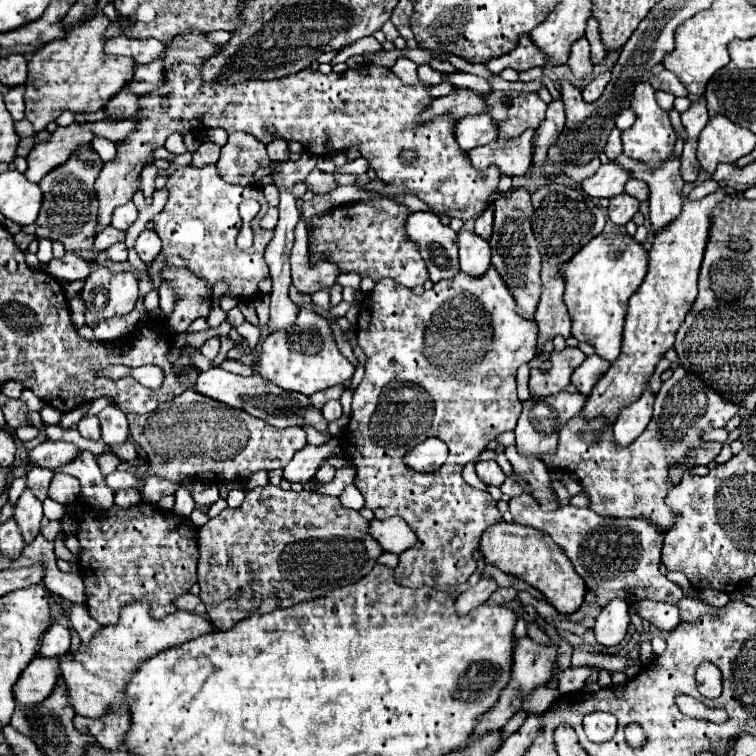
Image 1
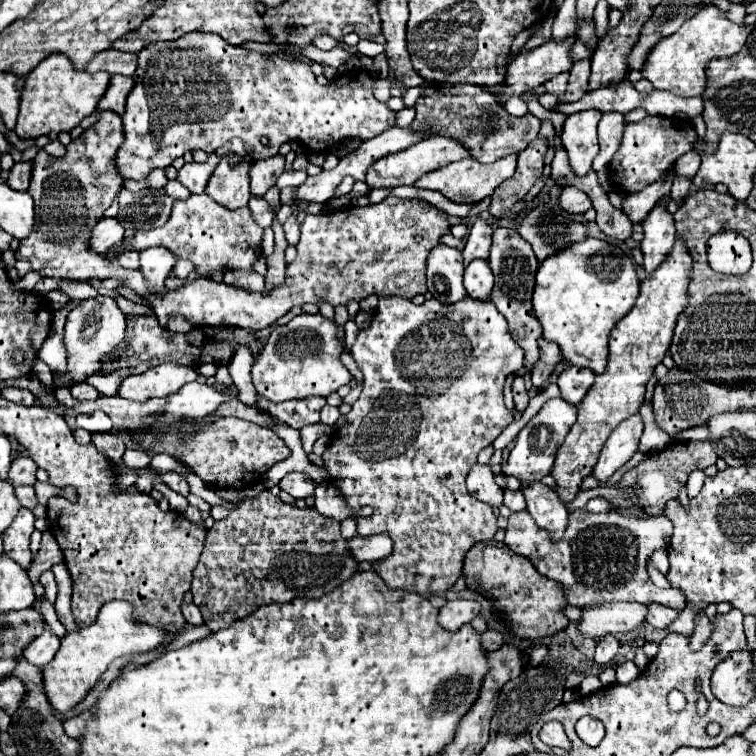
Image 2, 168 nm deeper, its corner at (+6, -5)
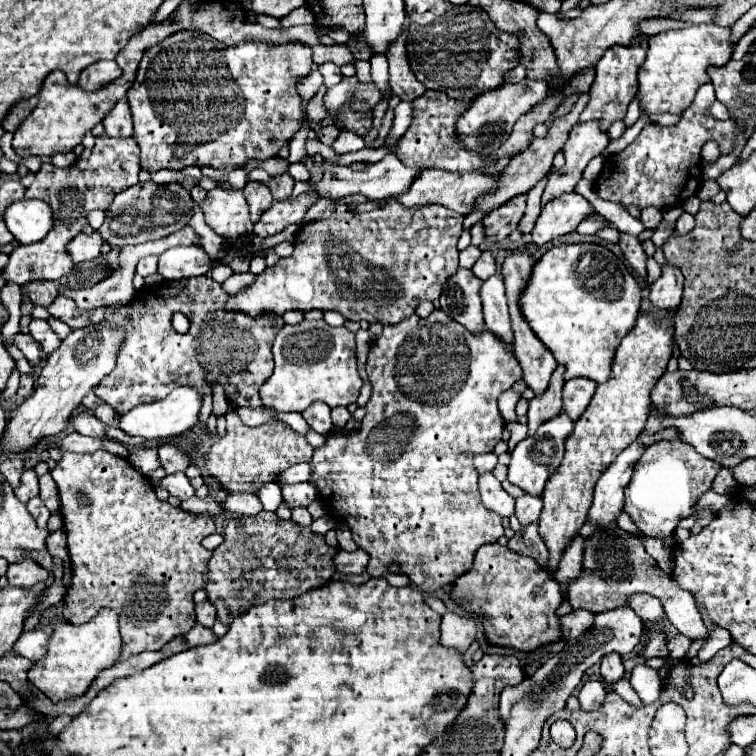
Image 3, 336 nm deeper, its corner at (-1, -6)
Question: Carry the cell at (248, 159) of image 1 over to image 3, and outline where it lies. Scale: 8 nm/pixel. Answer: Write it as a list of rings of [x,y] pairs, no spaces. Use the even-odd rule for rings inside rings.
[[[211,189],[199,207],[203,209],[205,223],[233,245],[241,245],[245,237],[253,233],[247,201],[243,199],[241,189]]]

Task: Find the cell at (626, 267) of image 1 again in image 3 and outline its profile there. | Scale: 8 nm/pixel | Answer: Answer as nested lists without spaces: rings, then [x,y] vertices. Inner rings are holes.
[[[593,243],[579,245],[555,245],[551,247],[533,267],[531,279],[527,281],[523,293],[519,295],[519,309],[529,323],[531,331],[537,339],[553,353],[559,365],[565,367],[563,379],[585,377],[595,383],[603,383],[609,379],[613,355],[621,343],[621,339],[633,329],[639,317],[641,291],[637,281],[631,277],[623,261],[619,261],[609,249]]]

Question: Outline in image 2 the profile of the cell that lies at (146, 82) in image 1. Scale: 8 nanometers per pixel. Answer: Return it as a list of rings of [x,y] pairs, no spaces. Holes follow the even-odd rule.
[[[122,74],[112,76],[110,86],[98,104],[98,110],[114,110],[118,114],[124,114],[124,102],[126,102],[128,92],[134,88],[134,84],[136,84],[134,78],[128,78]]]

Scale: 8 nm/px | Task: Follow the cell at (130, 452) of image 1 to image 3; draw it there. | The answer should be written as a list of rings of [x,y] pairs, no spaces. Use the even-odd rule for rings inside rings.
[[[77,413],[71,417],[71,423],[75,427],[77,433],[81,435],[89,435],[89,437],[95,437],[95,439],[103,439],[105,435],[105,423],[101,423],[93,413]]]

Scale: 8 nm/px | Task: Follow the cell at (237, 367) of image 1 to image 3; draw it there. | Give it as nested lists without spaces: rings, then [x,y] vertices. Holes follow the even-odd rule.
[[[311,403],[311,407],[307,407],[301,415],[303,419],[309,423],[309,427],[321,435],[327,435],[333,429],[331,417],[329,417],[329,407],[325,403]]]

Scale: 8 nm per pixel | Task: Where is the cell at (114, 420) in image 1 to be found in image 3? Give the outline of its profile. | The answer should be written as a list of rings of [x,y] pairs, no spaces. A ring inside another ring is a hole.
[[[99,403],[97,405],[97,409],[95,409],[95,417],[99,419],[99,421],[103,421],[103,423],[113,423],[113,419],[115,419],[115,409],[111,407],[111,405],[107,405],[107,403]]]

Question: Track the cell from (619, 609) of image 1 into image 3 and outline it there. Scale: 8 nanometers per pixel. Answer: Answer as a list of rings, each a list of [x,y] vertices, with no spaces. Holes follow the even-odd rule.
[[[605,655],[601,659],[601,677],[607,685],[617,683],[619,679],[623,679],[623,663],[621,663],[621,655]]]

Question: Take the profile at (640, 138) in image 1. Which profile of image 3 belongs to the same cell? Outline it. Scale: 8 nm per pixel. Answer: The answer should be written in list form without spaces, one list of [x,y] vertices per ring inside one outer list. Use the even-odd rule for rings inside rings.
[[[711,83],[701,85],[695,101],[683,113],[683,119],[677,125],[661,127],[651,123],[621,153],[607,155],[603,171],[595,181],[597,195],[605,201],[621,205],[623,209],[635,205],[639,209],[655,207],[659,211],[675,207],[685,197],[695,195],[701,183],[701,175],[699,175],[701,147],[707,141],[715,141],[719,145],[721,155],[729,155],[735,149],[735,141],[739,133],[735,121],[717,121],[709,113],[713,101],[715,101],[715,91]]]

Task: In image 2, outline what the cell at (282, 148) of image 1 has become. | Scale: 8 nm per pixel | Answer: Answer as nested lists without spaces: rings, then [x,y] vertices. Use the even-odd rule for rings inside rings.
[[[276,154],[264,160],[256,160],[250,170],[250,182],[252,182],[252,194],[264,196],[264,192],[274,186],[276,178],[284,172],[284,156]]]

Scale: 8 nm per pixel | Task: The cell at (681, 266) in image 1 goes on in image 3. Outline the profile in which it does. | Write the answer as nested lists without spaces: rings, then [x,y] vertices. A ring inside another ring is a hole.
[[[665,311],[663,319],[659,321],[649,313],[639,315],[635,327],[623,337],[613,357],[609,381],[597,385],[587,411],[579,417],[571,435],[565,439],[565,457],[545,483],[543,511],[539,519],[539,535],[549,549],[549,573],[557,571],[563,551],[579,535],[581,525],[587,521],[597,479],[617,459],[617,455],[639,437],[645,427],[651,411],[649,391],[665,373],[667,361],[673,353],[673,327],[669,323],[673,315],[675,311]]]

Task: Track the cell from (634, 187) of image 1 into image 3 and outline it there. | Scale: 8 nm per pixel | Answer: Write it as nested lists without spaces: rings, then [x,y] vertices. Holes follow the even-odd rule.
[[[647,207],[641,211],[641,223],[645,225],[645,229],[657,229],[657,225],[661,223],[663,213],[655,211],[655,207]]]

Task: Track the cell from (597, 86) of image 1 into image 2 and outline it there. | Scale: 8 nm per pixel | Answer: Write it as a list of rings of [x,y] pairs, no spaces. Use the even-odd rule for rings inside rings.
[[[584,110],[570,114],[564,122],[562,144],[568,150],[570,166],[578,176],[586,176],[592,170],[592,160],[598,154],[596,126],[600,120],[598,110]]]

